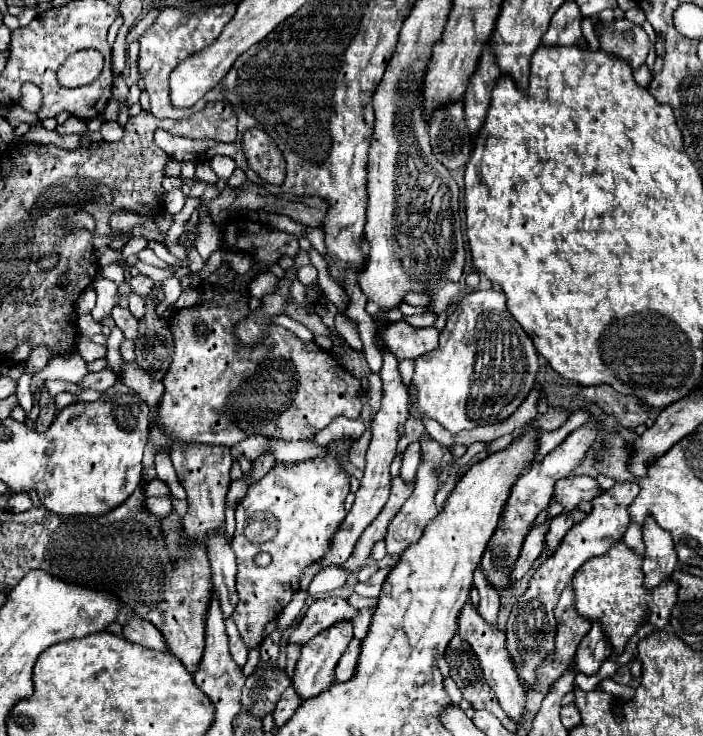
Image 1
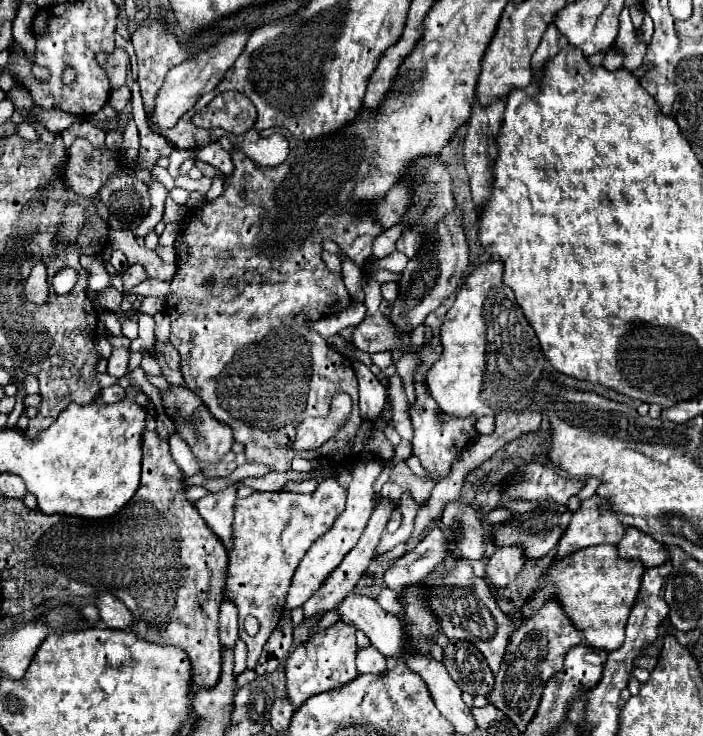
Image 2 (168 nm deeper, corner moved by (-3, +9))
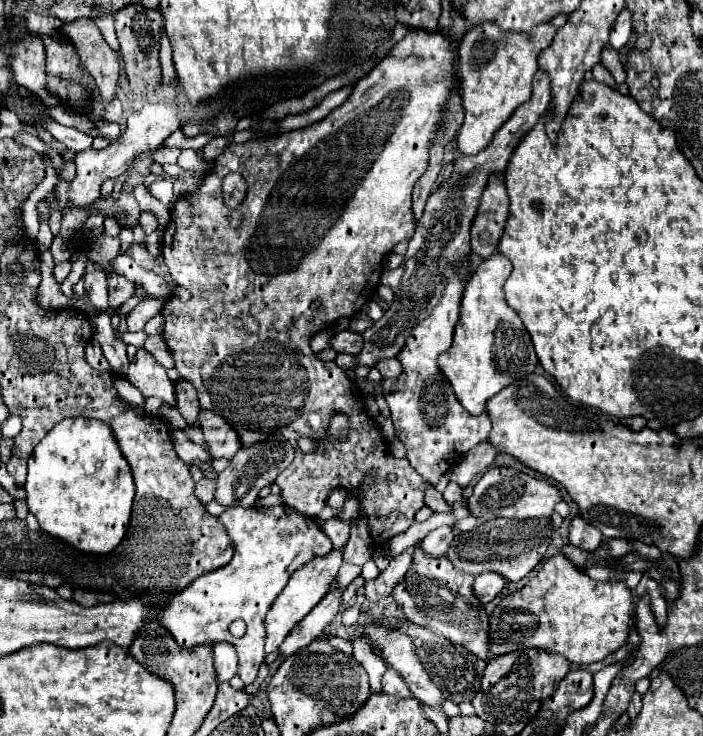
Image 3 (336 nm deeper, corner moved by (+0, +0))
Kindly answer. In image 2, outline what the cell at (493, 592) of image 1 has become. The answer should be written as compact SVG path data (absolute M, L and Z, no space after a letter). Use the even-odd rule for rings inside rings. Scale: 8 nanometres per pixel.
M448 502L442 512L442 524L456 532L458 554L468 560L478 560L488 566L488 556L484 548L484 530L480 516L474 508L462 502Z

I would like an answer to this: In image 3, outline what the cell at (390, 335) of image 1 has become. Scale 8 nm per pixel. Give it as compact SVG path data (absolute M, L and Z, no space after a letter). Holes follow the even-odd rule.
M339 331L339 333L335 333L331 337L329 345L337 353L357 355L357 351L361 351L361 335L359 333L351 333L351 331Z

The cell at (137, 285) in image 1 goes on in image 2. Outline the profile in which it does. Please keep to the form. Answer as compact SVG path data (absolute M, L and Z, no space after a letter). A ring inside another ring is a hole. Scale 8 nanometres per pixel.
M133 264L122 274L122 280L124 280L124 290L132 290L140 282L148 280L148 272L144 270L142 264Z

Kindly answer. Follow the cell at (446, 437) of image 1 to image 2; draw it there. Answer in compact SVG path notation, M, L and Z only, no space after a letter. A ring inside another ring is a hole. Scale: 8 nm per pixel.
M410 352L410 354L402 356L398 360L398 364L396 364L396 372L404 380L404 390L408 394L410 404L416 402L416 396L414 396L414 374L416 374L418 364L420 364L420 356L416 352Z

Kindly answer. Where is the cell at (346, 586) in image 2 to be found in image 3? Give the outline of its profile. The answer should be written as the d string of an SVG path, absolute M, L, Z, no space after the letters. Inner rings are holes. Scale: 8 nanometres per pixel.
M339 589L327 593L325 599L321 599L321 603L317 603L313 611L305 615L305 619L301 619L297 627L293 627L293 631L287 635L287 639L279 647L279 661L283 661L287 655L295 653L301 647L307 647L311 641L315 641L325 631L325 627L339 613L339 599L341 599Z

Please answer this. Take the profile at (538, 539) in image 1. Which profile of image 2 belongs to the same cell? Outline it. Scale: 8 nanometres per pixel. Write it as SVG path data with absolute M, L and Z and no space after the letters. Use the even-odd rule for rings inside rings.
M504 546L494 552L488 562L488 578L496 588L504 588L514 582L526 564L526 554L522 546Z

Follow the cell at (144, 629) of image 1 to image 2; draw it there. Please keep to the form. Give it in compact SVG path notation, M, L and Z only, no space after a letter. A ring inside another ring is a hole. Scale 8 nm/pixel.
M100 594L96 600L96 606L106 626L110 628L130 628L132 626L132 614L126 610L126 606L118 598L112 598L112 594L108 596Z

